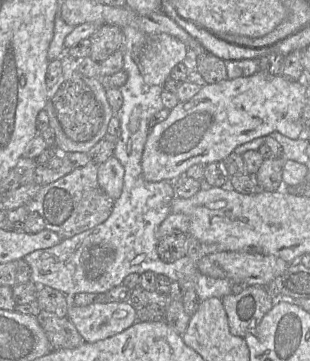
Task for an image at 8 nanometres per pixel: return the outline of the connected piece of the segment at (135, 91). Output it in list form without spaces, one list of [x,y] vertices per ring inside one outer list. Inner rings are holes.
[[[130,52],[123,53],[123,71],[127,74],[126,83],[119,88],[123,104],[120,110],[115,113],[118,116],[121,127],[121,134],[115,143],[114,155],[124,167],[124,184],[120,197],[114,201],[110,216],[103,223],[94,228],[67,239],[62,239],[57,245],[36,250],[23,259],[31,268],[31,282],[40,287],[51,287],[67,297],[71,298],[79,293],[104,293],[115,286],[121,285],[124,278],[132,273],[141,275],[151,271],[156,275],[165,275],[172,282],[178,282],[183,288],[193,288],[202,302],[209,298],[220,298],[232,294],[233,281],[228,279],[212,278],[199,272],[197,263],[204,256],[217,253],[218,247],[213,244],[201,243],[200,252],[195,257],[184,256],[172,262],[163,262],[157,252],[158,239],[156,231],[160,224],[171,214],[170,204],[176,197],[171,181],[148,182],[143,178],[141,160],[145,143],[150,131],[150,120],[165,106],[161,99],[163,86],[150,86],[145,83],[139,67]]]

